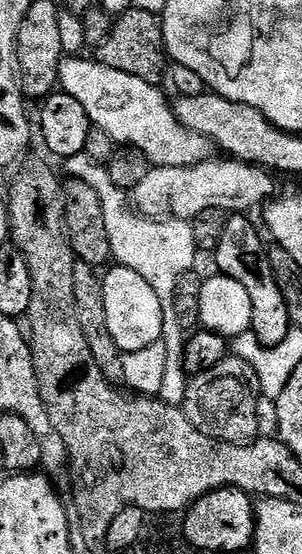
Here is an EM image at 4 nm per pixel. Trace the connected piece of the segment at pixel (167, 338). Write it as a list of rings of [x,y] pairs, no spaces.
[[[85,152],[67,158],[63,165],[69,178],[86,183],[98,195],[102,203],[102,215],[106,219],[106,235],[110,235],[115,264],[124,265],[130,271],[138,271],[138,275],[146,279],[150,287],[154,287],[154,295],[158,295],[162,303],[162,344],[166,347],[166,371],[162,374],[162,391],[158,397],[168,405],[183,406],[190,375],[184,370],[186,333],[180,330],[180,313],[176,310],[176,288],[180,285],[180,276],[195,263],[196,257],[198,258],[192,226],[187,221],[143,217],[141,213],[137,213],[129,194],[114,187],[107,168],[93,161]]]

